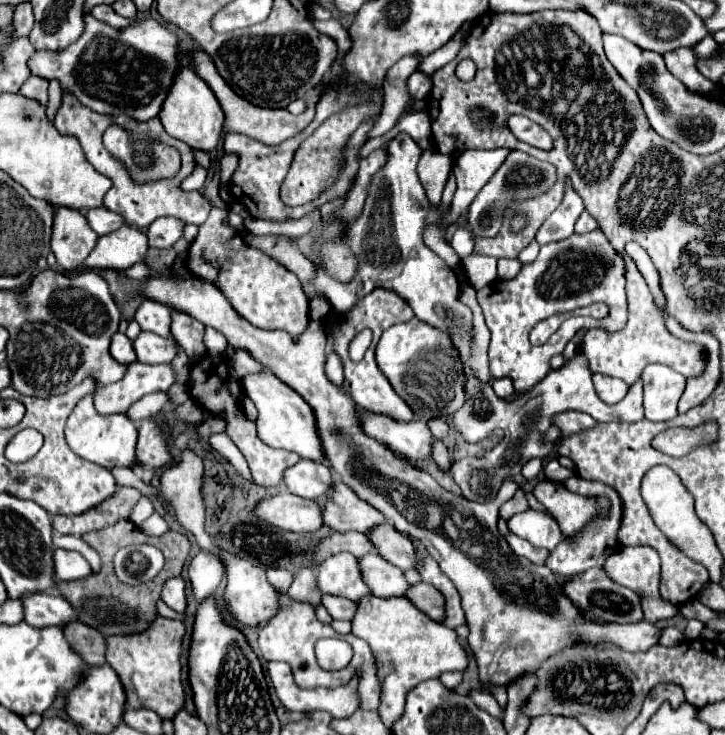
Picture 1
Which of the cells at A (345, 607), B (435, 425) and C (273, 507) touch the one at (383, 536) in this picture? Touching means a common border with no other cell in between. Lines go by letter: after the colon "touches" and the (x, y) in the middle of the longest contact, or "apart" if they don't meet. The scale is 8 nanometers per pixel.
A: apart
B: apart
C: apart

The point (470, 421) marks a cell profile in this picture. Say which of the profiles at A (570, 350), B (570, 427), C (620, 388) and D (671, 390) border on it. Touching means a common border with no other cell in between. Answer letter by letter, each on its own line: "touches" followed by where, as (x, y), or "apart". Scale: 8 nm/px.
A: touches (574, 355)
B: touches (576, 410)
C: touches (601, 398)
D: touches (643, 398)

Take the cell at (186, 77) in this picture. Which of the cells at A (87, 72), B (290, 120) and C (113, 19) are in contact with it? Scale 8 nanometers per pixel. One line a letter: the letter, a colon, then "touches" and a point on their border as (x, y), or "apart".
A: touches (168, 89)
B: touches (212, 92)
C: apart

